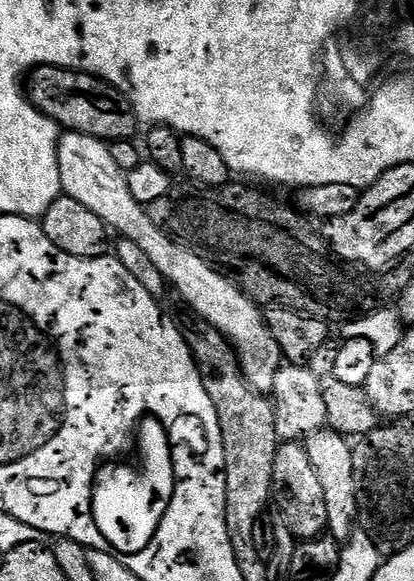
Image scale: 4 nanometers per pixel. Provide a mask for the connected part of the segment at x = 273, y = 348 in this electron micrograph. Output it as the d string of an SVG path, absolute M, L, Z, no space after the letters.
M64 133L59 140L58 185L68 198L85 204L89 212L97 212L101 220L119 238L133 240L149 256L150 262L161 272L164 283L171 286L187 301L192 315L204 318L213 328L217 328L237 351L239 371L243 379L262 394L270 393L277 380L277 372L285 359L277 340L267 327L264 311L252 302L238 286L233 285L224 274L217 273L201 256L193 256L181 248L172 238L165 236L147 214L144 203L133 200L125 171L117 168L108 143L93 136Z

